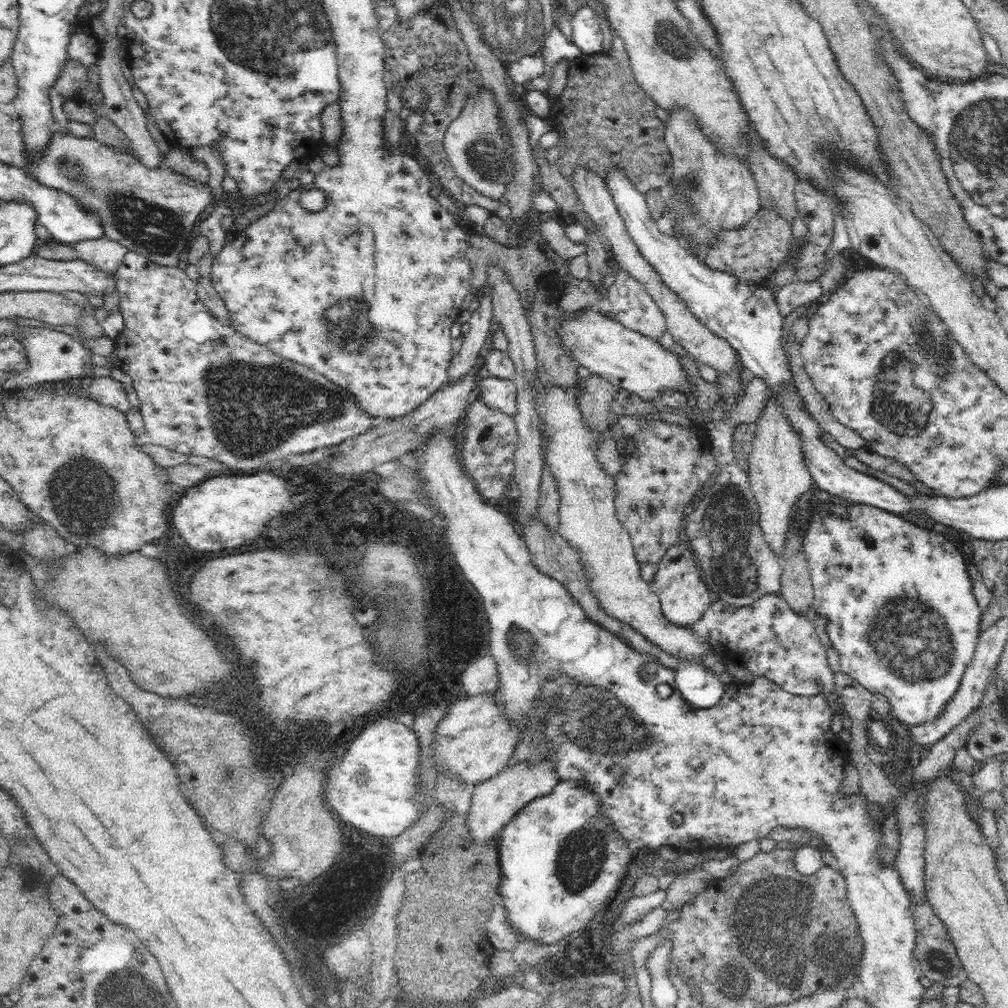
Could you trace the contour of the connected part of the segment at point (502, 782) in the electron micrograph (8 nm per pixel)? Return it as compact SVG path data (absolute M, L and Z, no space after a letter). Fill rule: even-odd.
M546 754L542 759L538 765L536 763L512 763L497 776L484 780L472 787L473 793L471 796L471 805L467 812L466 824L470 831L470 836L472 836L478 846L480 844L484 846L488 840L493 840L495 844L499 844L501 832L505 824L508 824L509 820L512 820L521 808L524 808L532 800L540 796L546 796L546 794L552 792L554 786L559 782L558 773L556 773L554 761L549 757L549 754Z

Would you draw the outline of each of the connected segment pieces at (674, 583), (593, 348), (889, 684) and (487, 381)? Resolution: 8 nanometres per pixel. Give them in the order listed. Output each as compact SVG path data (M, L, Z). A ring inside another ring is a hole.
M682 541L670 546L662 556L651 589L659 596L662 613L666 619L670 620L670 623L688 628L692 628L698 620L702 619L704 612L715 599L707 584L703 582L702 571L695 553L688 544L682 545Z
M597 308L566 314L557 331L563 346L579 366L585 366L591 374L605 378L620 389L639 394L646 402L659 402L658 396L668 388L682 393L688 390L693 394L693 384L686 378L680 357L674 351L664 349L658 340L626 328Z
M851 503L853 506L849 510L848 518L842 518L840 515L832 513L828 506L820 508L817 511L820 512L821 517L815 518L810 523L807 532L803 533L802 548L806 553L811 583L813 584L814 598L811 606L818 616L828 619L826 631L830 636L833 648L840 655L840 670L842 672L854 678L868 692L887 697L891 716L904 723L906 728L930 722L958 692L966 667L974 660L974 652L976 652L978 637L981 633L982 608L979 607L972 592L964 555L946 535L910 523L908 515L896 515L866 503Z
M490 376L478 382L476 396L490 408L497 408L510 416L517 413L517 386L513 379L502 379Z

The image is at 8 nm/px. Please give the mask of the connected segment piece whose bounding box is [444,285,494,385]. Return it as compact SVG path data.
M484 286L478 296L479 306L471 312L471 319L467 322L470 325L469 332L459 339L461 350L451 358L448 367L447 380L444 385L463 379L465 374L471 372L478 364L480 358L489 344L492 337L493 304L488 286Z

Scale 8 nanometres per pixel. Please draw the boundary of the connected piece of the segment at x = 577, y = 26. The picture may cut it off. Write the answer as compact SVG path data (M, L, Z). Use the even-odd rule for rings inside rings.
M588 4L581 8L570 18L572 23L572 40L578 44L584 54L593 54L602 51L602 31L605 29L600 18Z

